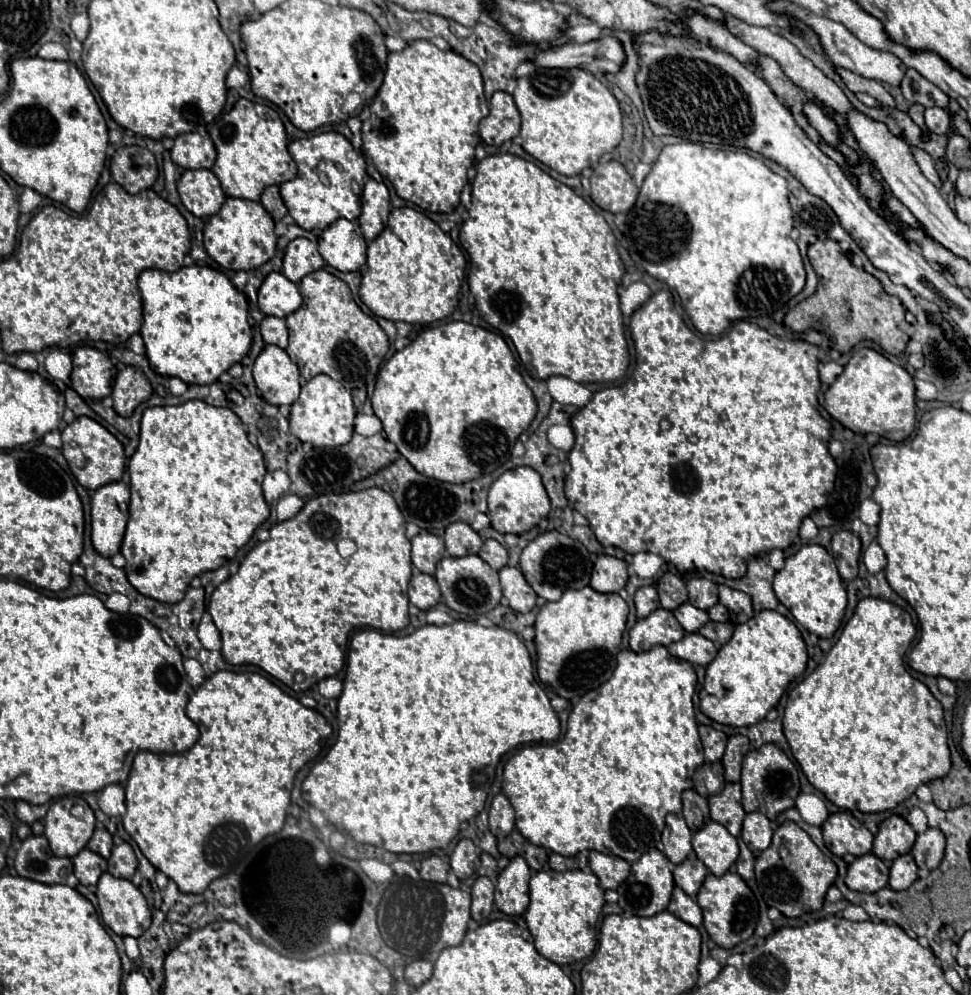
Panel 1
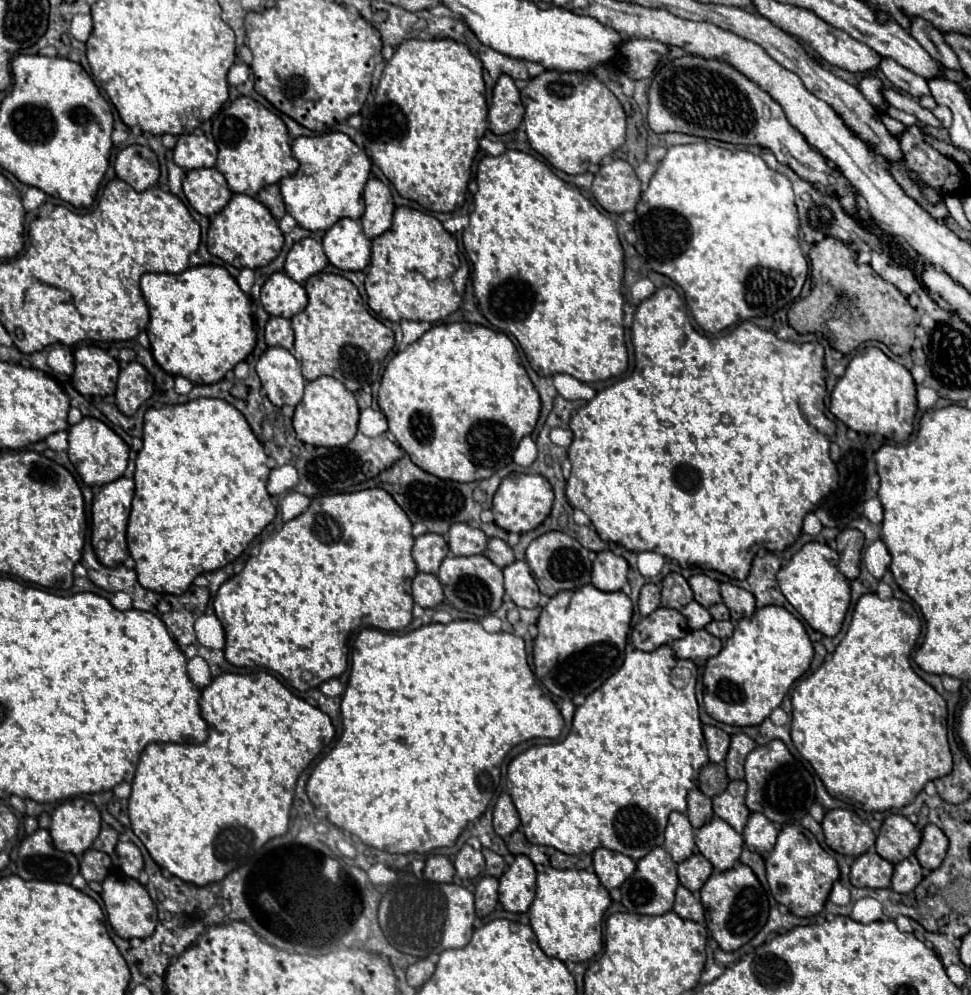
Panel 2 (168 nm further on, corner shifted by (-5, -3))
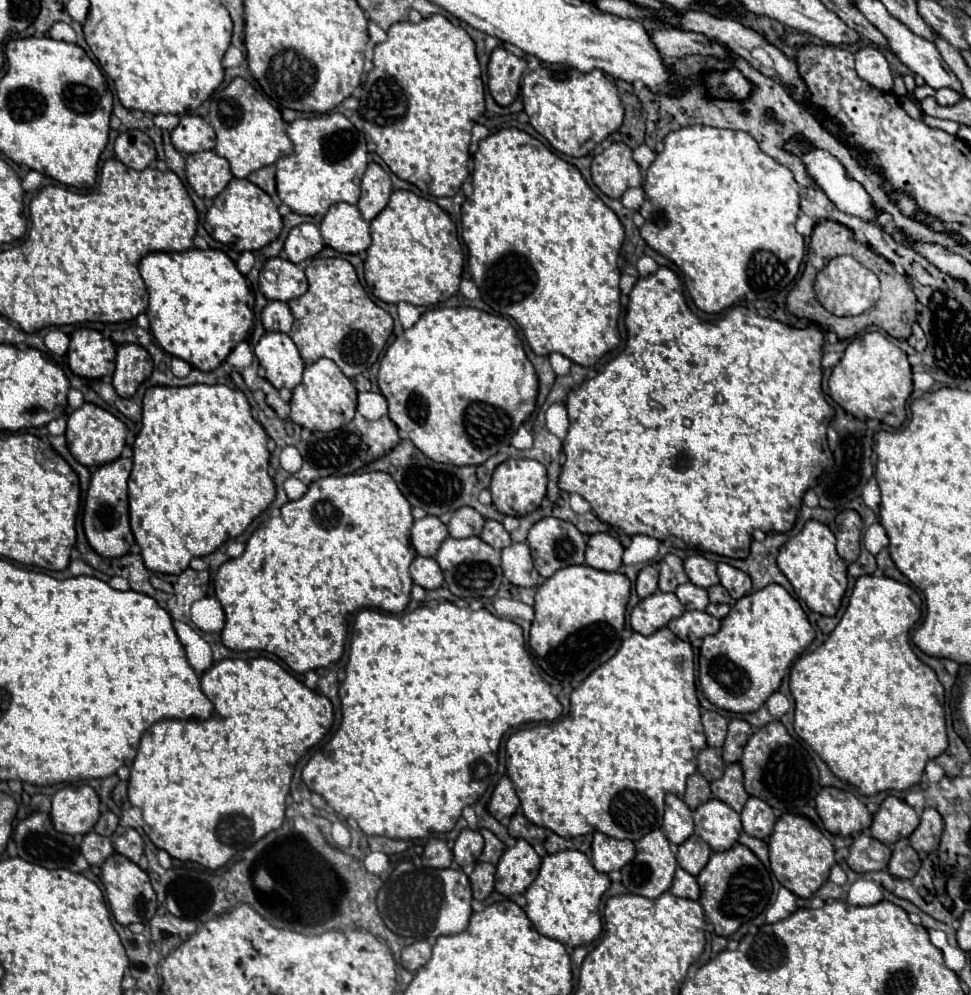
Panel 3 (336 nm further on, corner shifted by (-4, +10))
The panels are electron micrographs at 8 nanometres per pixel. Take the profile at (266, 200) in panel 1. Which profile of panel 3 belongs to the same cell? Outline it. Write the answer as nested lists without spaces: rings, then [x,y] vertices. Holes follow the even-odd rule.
[[[269,165],[269,167],[263,167],[255,173],[249,175],[249,181],[255,183],[257,187],[261,187],[267,195],[275,197],[277,195],[277,189],[275,189],[275,165]]]

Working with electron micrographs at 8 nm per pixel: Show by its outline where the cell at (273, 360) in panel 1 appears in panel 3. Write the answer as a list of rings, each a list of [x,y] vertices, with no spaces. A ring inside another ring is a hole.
[[[265,333],[255,345],[255,355],[261,367],[267,371],[267,381],[275,389],[295,389],[301,383],[305,363],[299,355],[297,345],[287,333]]]

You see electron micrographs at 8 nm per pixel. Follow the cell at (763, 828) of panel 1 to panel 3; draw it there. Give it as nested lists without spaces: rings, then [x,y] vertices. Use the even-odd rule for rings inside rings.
[[[749,797],[749,801],[745,803],[741,811],[741,821],[743,821],[743,831],[747,835],[757,837],[757,839],[767,839],[773,831],[775,815],[773,815],[773,809],[765,801],[757,797]]]

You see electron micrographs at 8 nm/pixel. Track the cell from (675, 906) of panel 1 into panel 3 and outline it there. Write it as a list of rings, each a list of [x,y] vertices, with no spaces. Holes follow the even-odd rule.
[[[677,867],[677,873],[675,873],[673,885],[671,885],[671,893],[677,895],[677,897],[685,897],[685,899],[697,901],[699,899],[699,885],[697,885],[693,875],[689,875],[685,869]]]

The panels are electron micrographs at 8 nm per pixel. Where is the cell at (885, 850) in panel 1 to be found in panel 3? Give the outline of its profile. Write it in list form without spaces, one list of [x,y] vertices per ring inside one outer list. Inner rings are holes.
[[[887,797],[873,817],[871,835],[881,843],[891,845],[897,839],[909,837],[917,829],[917,825],[919,815],[905,801],[897,797]]]

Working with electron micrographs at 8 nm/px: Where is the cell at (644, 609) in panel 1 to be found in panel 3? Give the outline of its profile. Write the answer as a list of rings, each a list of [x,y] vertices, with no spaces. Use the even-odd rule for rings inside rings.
[[[653,565],[643,567],[641,573],[639,573],[639,577],[637,577],[637,583],[635,583],[635,587],[637,587],[637,595],[639,595],[641,599],[653,595],[653,593],[657,591],[657,579],[659,579],[659,571],[657,571],[657,567],[653,567]]]

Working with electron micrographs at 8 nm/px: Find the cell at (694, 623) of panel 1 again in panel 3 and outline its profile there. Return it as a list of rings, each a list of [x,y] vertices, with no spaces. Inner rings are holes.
[[[685,583],[681,587],[677,587],[675,595],[679,597],[679,601],[685,605],[687,611],[703,611],[707,605],[709,605],[709,599],[707,599],[707,591],[693,585],[693,583]]]

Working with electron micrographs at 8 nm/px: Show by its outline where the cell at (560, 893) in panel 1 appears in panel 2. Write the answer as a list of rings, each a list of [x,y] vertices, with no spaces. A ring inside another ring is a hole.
[[[548,866],[544,872],[538,874],[538,886],[536,886],[536,896],[532,906],[528,908],[528,918],[530,926],[538,938],[540,948],[562,962],[572,960],[572,962],[586,962],[594,958],[602,950],[602,916],[604,910],[610,906],[612,900],[608,890],[602,888],[598,876],[594,872],[586,870],[556,870]]]

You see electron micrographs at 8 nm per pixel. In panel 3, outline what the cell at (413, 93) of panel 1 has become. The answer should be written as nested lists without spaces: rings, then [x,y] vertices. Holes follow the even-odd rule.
[[[431,15],[421,23],[395,23],[387,41],[375,45],[375,69],[367,75],[361,95],[363,131],[377,145],[377,155],[403,181],[413,183],[433,197],[453,197],[467,179],[471,127],[485,113],[485,87],[475,55],[475,43],[467,31],[443,15]]]

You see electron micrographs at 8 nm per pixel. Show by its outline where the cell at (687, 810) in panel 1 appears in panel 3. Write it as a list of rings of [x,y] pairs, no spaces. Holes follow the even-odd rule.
[[[693,773],[687,779],[687,791],[685,791],[685,803],[691,811],[695,811],[701,803],[707,803],[711,799],[711,789],[707,779],[701,773]]]

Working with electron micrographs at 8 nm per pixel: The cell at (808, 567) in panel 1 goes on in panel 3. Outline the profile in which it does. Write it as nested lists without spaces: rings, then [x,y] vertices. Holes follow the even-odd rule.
[[[807,521],[799,535],[791,537],[777,557],[781,573],[805,605],[819,615],[835,615],[847,591],[847,565],[835,551],[835,535],[819,521]]]

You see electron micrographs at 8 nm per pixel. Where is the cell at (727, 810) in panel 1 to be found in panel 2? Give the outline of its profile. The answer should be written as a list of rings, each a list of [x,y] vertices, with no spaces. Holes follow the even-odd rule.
[[[732,780],[728,788],[714,796],[714,814],[722,820],[726,820],[736,832],[742,832],[746,826],[746,820],[750,816],[750,810],[744,804],[746,794],[746,782],[744,780]]]

